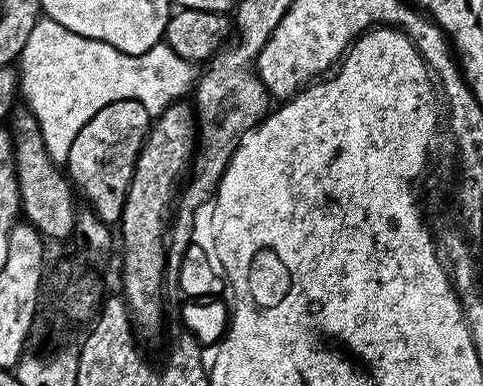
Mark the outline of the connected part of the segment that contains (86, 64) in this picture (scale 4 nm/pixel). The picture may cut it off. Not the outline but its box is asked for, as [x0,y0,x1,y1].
[16,18,200,166]

